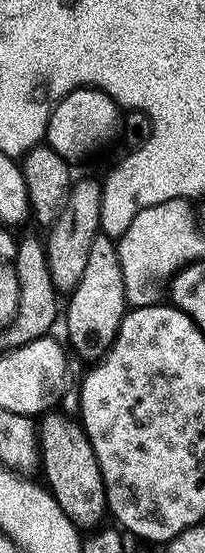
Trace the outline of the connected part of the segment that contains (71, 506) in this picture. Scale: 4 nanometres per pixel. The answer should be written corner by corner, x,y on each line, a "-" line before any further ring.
54,409
51,410
49,413
43,414
41,418
37,420
37,434
38,434
38,447
39,447
39,457
40,457
40,474
42,473
45,486
49,488
51,494
54,495
56,501
59,502
60,507
68,515
68,517
74,522
75,526
79,529
94,529
99,526
102,522
102,518
107,518
108,515
108,508
106,505
106,490
104,489
104,477
100,473
100,465
96,461
96,453
92,449
92,445
88,441
88,437
86,436
86,430
82,428
81,422
77,418
71,417
61,410

